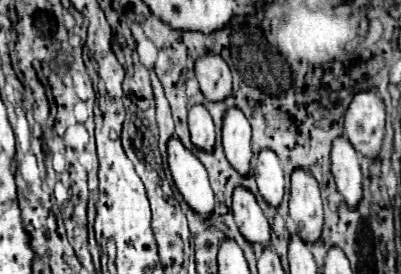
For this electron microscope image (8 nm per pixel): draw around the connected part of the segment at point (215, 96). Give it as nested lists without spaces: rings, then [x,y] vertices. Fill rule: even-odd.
[[[204,53],[194,65],[196,79],[200,83],[200,91],[208,101],[222,101],[230,95],[232,75],[228,63],[220,59],[216,53]]]

